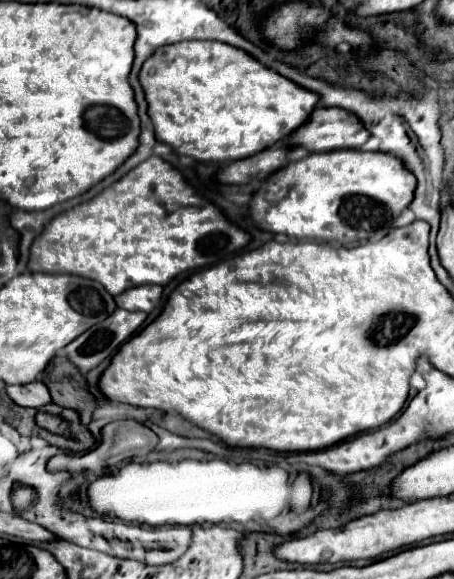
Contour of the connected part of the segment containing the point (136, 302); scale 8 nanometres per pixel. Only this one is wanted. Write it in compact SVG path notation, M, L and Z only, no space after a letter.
M135 286L115 296L115 302L119 308L125 308L125 310L151 312L159 302L161 292L163 292L161 286Z

